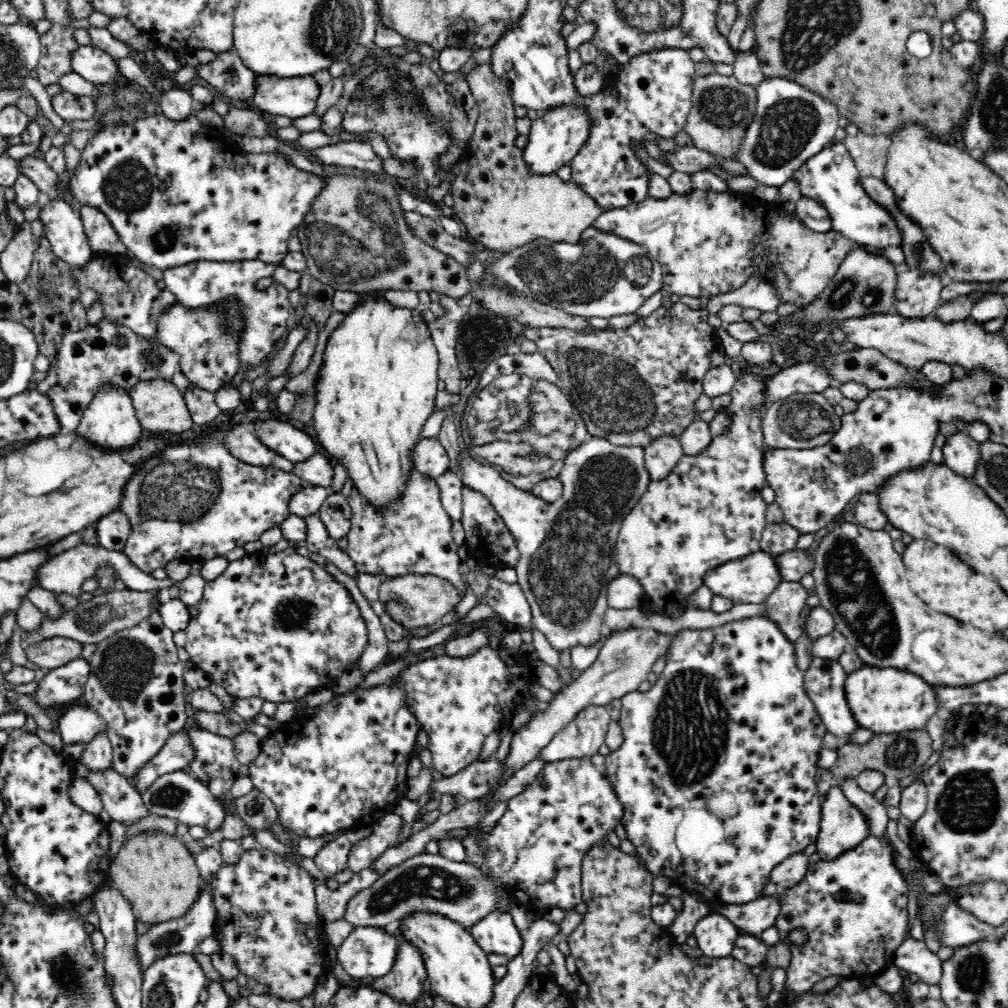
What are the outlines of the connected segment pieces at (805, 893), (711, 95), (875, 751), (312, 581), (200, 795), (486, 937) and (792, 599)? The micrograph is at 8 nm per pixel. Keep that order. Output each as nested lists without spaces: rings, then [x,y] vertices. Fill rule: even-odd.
[[[868,836],[860,844],[857,844],[854,848],[842,852],[840,856],[836,856],[834,860],[822,860],[818,862],[810,863],[808,870],[804,875],[804,878],[793,886],[792,888],[785,889],[777,892],[777,898],[779,898],[781,907],[779,915],[776,917],[773,926],[778,929],[780,933],[781,942],[788,944],[790,947],[790,954],[792,960],[790,960],[790,966],[786,969],[787,980],[784,984],[786,990],[798,994],[806,994],[812,990],[814,984],[828,978],[829,976],[838,976],[845,979],[865,978],[866,976],[875,977],[877,974],[891,968],[895,964],[895,951],[899,948],[900,944],[908,937],[908,885],[903,877],[903,874],[899,871],[899,868],[893,863],[893,850],[891,841],[886,836]],[[798,929],[804,929],[808,933],[808,941],[800,946],[795,946],[789,942],[790,932]]]
[[[713,73],[697,76],[692,89],[692,110],[688,114],[684,130],[696,148],[735,160],[735,154],[744,138],[745,128],[754,120],[756,104],[757,89],[749,84],[742,84],[734,75]]]
[[[926,730],[903,731],[890,735],[876,735],[865,744],[848,742],[836,747],[837,761],[833,768],[833,783],[838,784],[844,778],[856,779],[862,770],[878,770],[885,774],[887,781],[895,782],[910,776],[918,766],[926,765],[932,754],[932,739]]]
[[[288,546],[285,550],[271,555],[258,551],[247,554],[238,560],[230,561],[226,570],[218,578],[205,584],[203,598],[198,602],[196,608],[198,608],[198,614],[189,620],[189,625],[184,630],[187,634],[184,647],[191,661],[207,674],[208,680],[222,685],[232,697],[252,698],[252,696],[258,696],[266,702],[275,703],[302,698],[308,693],[312,693],[318,686],[331,687],[344,672],[350,672],[356,668],[362,652],[368,646],[366,621],[346,586],[343,586],[332,574],[328,573],[319,559],[298,554],[296,547],[290,548]]]
[[[182,770],[160,775],[158,780],[142,793],[142,798],[150,815],[174,818],[189,827],[201,826],[207,832],[220,828],[227,814],[219,798],[210,792],[209,786],[193,773],[188,774]]]
[[[489,912],[467,930],[486,955],[494,953],[512,959],[522,952],[524,940],[510,913]]]
[[[783,581],[779,588],[764,602],[766,612],[762,614],[776,623],[776,627],[795,643],[803,634],[803,612],[808,608],[807,591],[801,582]]]

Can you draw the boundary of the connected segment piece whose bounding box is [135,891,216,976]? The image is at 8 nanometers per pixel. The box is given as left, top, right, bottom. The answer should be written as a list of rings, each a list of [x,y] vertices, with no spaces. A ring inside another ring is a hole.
[[[200,891],[196,902],[192,904],[190,910],[180,916],[180,918],[159,922],[152,925],[153,928],[146,934],[137,936],[136,949],[141,965],[141,976],[144,972],[161,957],[170,954],[194,954],[198,951],[198,946],[204,938],[214,934],[216,924],[216,907],[212,903],[212,893],[210,891]]]

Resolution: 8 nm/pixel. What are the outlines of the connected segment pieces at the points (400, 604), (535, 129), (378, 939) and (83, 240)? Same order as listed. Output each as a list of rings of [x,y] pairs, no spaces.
[[[408,573],[397,577],[384,578],[379,589],[379,611],[385,611],[394,622],[404,629],[422,628],[439,624],[447,612],[453,613],[461,601],[458,589],[439,576]]]
[[[561,106],[552,108],[548,112],[539,114],[535,122],[531,122],[531,129],[528,133],[527,145],[523,148],[524,162],[528,170],[534,175],[547,175],[556,173],[558,168],[569,164],[579,153],[584,142],[590,136],[589,113],[583,106]]]
[[[356,927],[338,947],[337,959],[348,975],[369,983],[392,970],[398,946],[394,934],[384,928]]]
[[[50,200],[40,208],[39,218],[43,222],[43,231],[51,244],[53,254],[70,266],[84,268],[94,256],[94,251],[84,231],[82,219],[64,200]]]

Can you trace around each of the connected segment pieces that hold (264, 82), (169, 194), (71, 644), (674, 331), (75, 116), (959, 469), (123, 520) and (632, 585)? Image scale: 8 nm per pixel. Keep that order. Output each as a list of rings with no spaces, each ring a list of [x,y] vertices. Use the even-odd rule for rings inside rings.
[[[257,75],[252,102],[259,112],[300,119],[314,113],[320,89],[313,75],[292,78]]]
[[[158,112],[155,116],[136,120],[132,124],[102,127],[81,150],[78,166],[72,172],[65,172],[60,175],[58,187],[60,187],[60,196],[68,194],[72,199],[76,199],[78,205],[90,205],[90,207],[96,207],[96,209],[104,213],[114,229],[116,229],[117,234],[120,235],[120,242],[125,244],[129,255],[163,271],[196,262],[197,260],[213,260],[225,263],[239,260],[262,260],[266,263],[280,264],[286,254],[289,254],[288,240],[290,240],[290,232],[304,220],[304,216],[312,208],[314,198],[326,186],[324,177],[325,175],[311,174],[298,169],[295,164],[290,163],[286,159],[282,152],[249,153],[240,149],[236,142],[228,144],[221,138],[213,136],[210,129],[203,125],[194,113],[190,114],[186,120],[171,120],[161,112]]]
[[[64,637],[49,638],[36,644],[24,644],[26,657],[47,671],[81,656],[83,643]]]
[[[674,299],[671,309],[661,305],[649,316],[640,317],[625,329],[608,328],[582,333],[562,327],[523,326],[523,338],[534,340],[537,351],[547,358],[559,374],[588,434],[604,437],[618,446],[640,446],[645,450],[659,436],[674,435],[679,438],[682,431],[698,416],[694,405],[703,394],[704,375],[715,366],[725,364],[726,356],[721,348],[717,328],[708,324],[708,315],[706,309],[693,310]]]
[[[62,90],[55,96],[50,96],[53,110],[65,122],[74,120],[92,121],[95,110],[95,102],[92,96],[76,96],[71,92]]]
[[[958,431],[950,437],[941,448],[944,463],[954,472],[968,479],[976,474],[976,464],[980,460],[980,443],[972,440],[968,434]]]
[[[117,509],[96,523],[95,530],[99,544],[106,550],[122,552],[132,532],[128,516]]]
[[[620,574],[608,584],[607,603],[610,608],[639,608],[643,604],[643,597],[642,585],[633,576]]]

